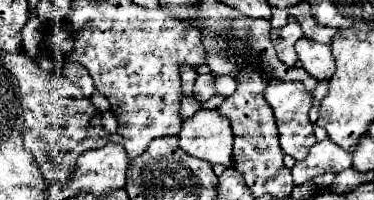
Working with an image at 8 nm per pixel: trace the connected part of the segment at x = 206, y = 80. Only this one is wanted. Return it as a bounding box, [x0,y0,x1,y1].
[193,74,215,102]

